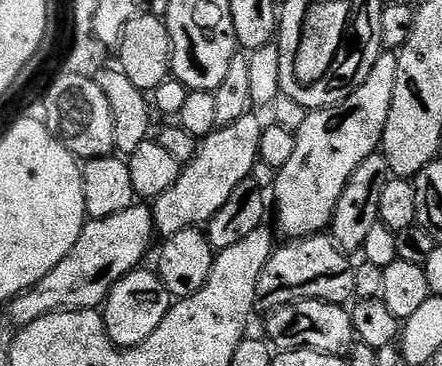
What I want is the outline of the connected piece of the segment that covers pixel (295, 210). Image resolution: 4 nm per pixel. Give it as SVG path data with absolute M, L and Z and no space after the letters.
M383 51L369 69L369 77L361 81L361 85L345 101L320 111L304 114L301 129L295 132L295 148L293 157L283 167L278 168L273 188L273 219L279 222L279 227L288 236L288 240L307 239L310 235L326 232L331 225L331 218L337 209L337 201L357 165L365 161L365 157L376 154L383 141L383 130L389 121L389 109L393 105L393 85L397 85L398 54L393 51Z

